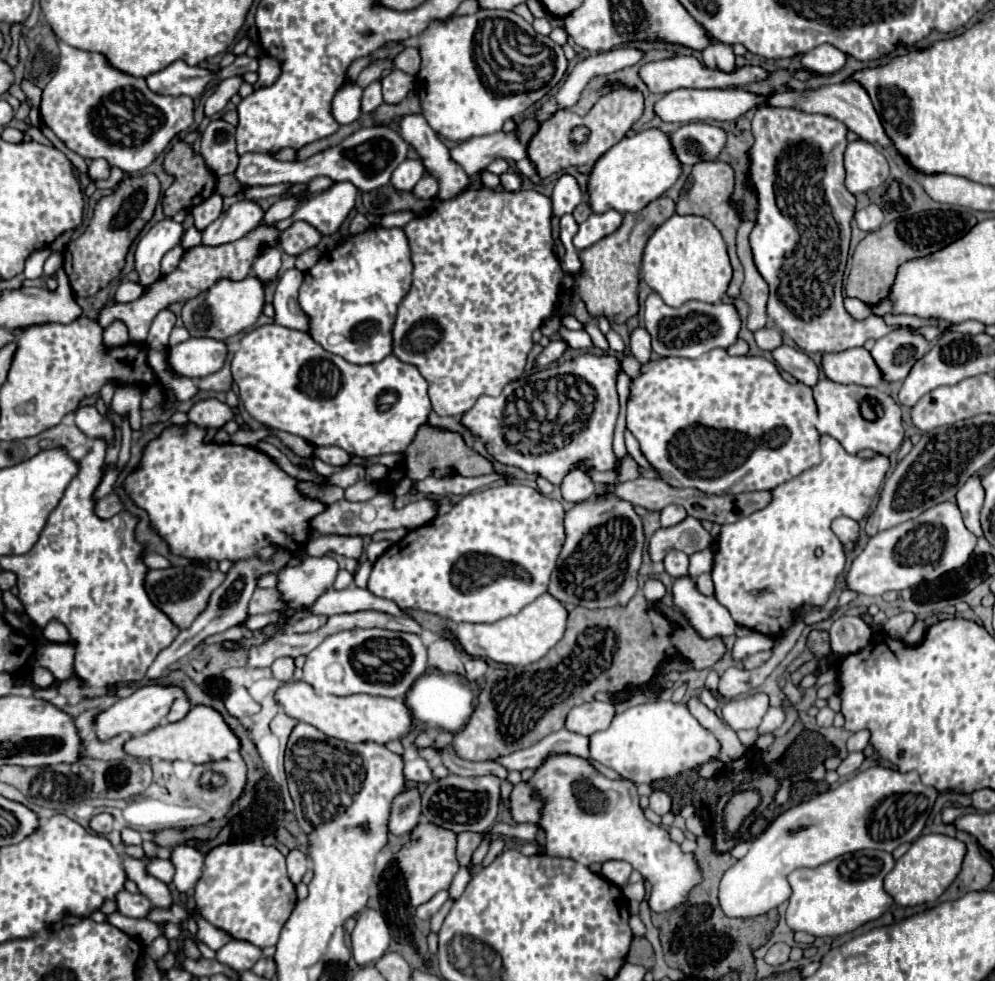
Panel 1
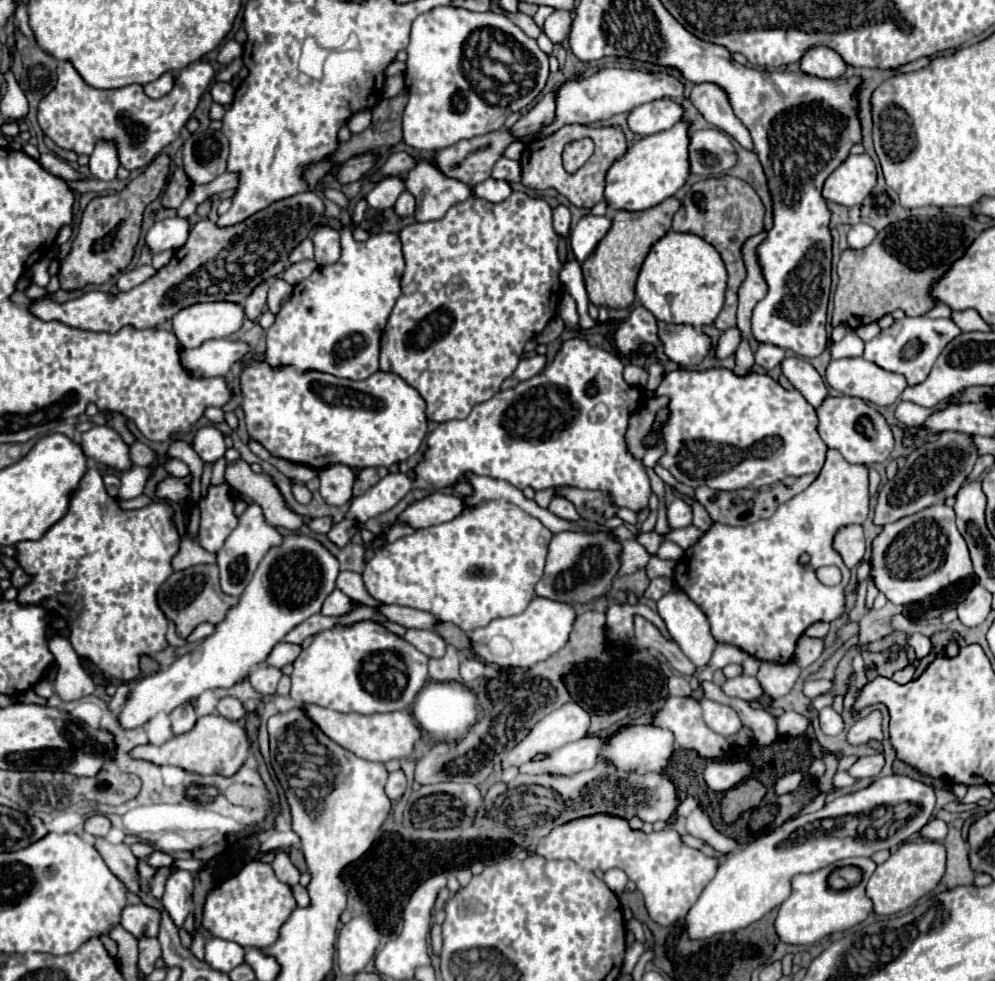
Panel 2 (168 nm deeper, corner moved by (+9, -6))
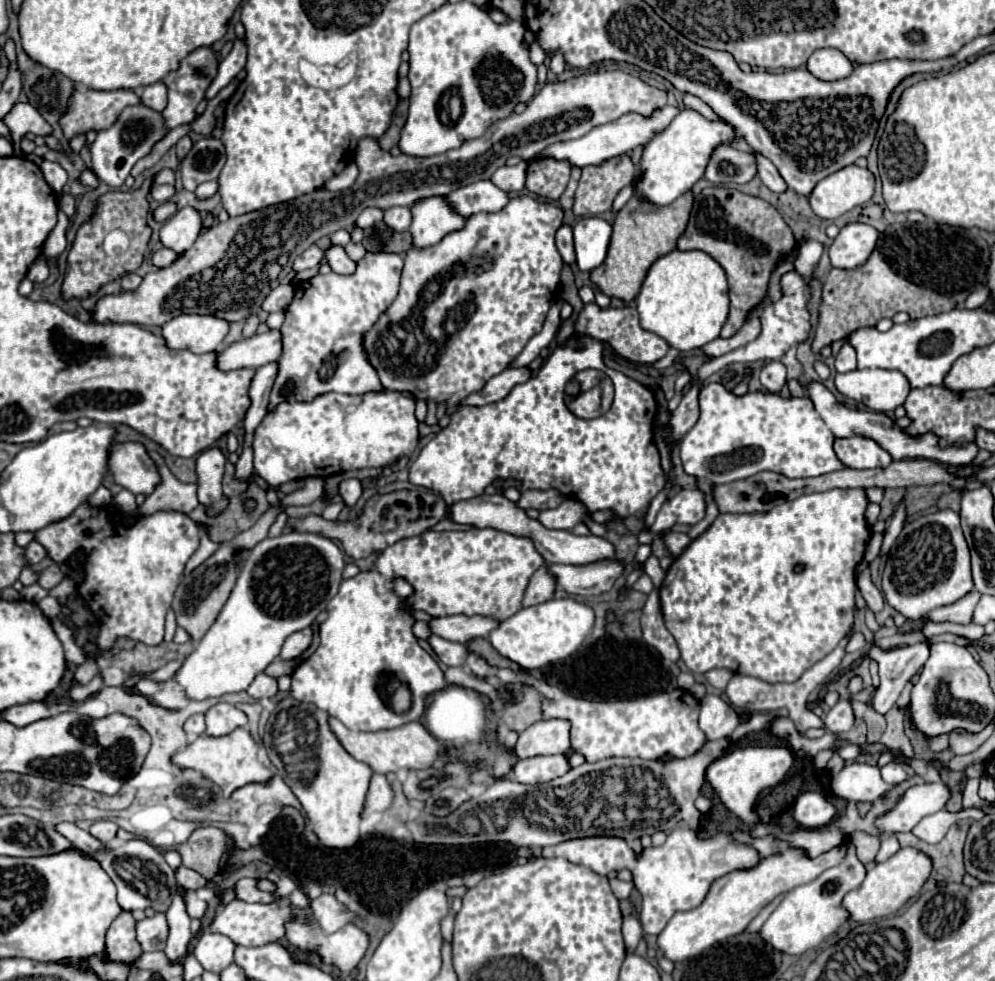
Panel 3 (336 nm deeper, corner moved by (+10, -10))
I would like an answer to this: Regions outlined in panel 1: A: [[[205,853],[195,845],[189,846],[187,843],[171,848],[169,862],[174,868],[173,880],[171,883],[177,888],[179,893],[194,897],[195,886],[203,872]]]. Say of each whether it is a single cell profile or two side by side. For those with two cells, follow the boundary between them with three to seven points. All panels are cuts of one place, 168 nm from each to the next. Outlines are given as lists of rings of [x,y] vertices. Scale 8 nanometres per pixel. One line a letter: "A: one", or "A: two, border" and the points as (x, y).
A: one

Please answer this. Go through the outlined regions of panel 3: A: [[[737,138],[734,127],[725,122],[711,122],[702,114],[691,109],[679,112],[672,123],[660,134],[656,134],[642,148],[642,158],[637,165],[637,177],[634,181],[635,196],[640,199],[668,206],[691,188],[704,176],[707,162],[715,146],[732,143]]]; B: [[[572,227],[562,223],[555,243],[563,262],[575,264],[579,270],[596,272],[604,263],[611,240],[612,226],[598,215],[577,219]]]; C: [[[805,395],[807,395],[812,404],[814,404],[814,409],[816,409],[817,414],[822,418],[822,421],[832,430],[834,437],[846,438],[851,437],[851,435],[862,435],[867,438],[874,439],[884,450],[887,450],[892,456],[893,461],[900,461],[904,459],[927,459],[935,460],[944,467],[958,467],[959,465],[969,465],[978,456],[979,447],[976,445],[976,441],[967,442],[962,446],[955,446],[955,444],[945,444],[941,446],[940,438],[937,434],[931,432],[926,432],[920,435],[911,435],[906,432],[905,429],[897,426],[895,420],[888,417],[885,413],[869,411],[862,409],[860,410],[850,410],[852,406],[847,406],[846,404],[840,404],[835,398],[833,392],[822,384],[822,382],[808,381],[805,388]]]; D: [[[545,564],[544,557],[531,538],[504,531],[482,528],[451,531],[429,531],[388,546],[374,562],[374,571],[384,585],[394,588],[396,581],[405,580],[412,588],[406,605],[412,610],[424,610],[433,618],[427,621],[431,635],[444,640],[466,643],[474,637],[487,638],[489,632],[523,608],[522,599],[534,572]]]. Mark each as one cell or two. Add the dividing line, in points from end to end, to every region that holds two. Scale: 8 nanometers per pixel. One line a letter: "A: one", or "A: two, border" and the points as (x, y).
A: one
B: two, border (573, 227), (572, 242), (575, 262)
C: one
D: two, border (433, 617), (458, 614), (463, 616), (483, 616), (499, 622)

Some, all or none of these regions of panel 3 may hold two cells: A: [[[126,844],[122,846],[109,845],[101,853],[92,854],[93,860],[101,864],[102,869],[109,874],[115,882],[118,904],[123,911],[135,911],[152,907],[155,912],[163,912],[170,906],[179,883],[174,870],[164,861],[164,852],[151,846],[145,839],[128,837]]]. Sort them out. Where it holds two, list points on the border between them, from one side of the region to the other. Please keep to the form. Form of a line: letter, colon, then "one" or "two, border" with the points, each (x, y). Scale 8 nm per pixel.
A: one

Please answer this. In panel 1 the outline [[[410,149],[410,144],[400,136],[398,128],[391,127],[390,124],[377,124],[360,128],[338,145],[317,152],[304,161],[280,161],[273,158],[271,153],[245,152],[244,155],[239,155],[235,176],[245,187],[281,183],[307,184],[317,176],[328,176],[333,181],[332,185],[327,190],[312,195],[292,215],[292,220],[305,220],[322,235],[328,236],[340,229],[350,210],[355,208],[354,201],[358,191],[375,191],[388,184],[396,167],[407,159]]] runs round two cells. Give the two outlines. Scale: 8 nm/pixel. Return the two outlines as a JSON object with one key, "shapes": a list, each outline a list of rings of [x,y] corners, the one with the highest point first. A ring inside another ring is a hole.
{"shapes":[[[[377,124],[360,128],[338,145],[317,152],[304,161],[280,161],[273,158],[271,153],[245,152],[244,155],[239,155],[235,176],[245,187],[281,183],[307,184],[317,176],[328,176],[333,182],[349,181],[358,191],[375,191],[390,182],[394,170],[407,159],[410,149],[410,144],[400,136],[398,128],[391,127],[390,124]]],[[[349,181],[333,182],[327,190],[319,192],[319,194],[312,195],[305,204],[302,204],[292,215],[292,220],[305,220],[319,230],[322,235],[333,235],[340,229],[344,220],[346,220],[350,210],[355,208],[356,195],[358,188]]]]}

